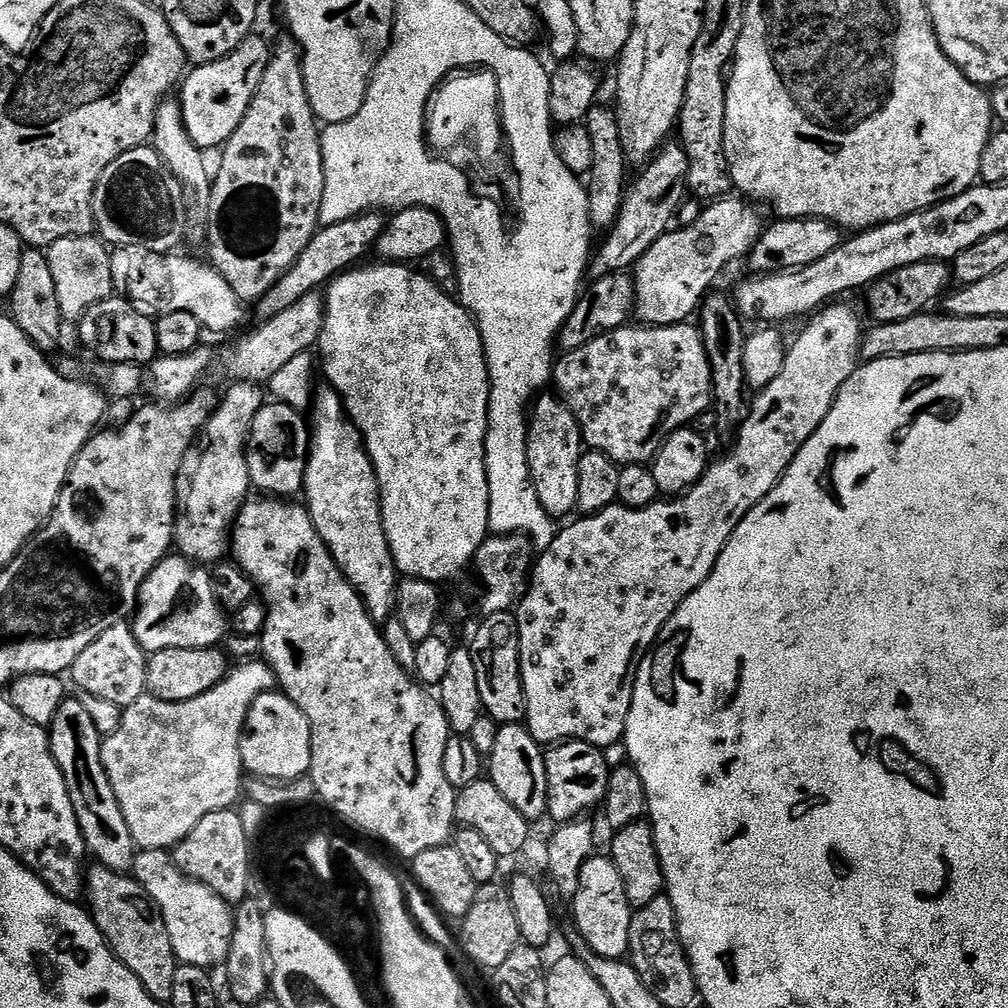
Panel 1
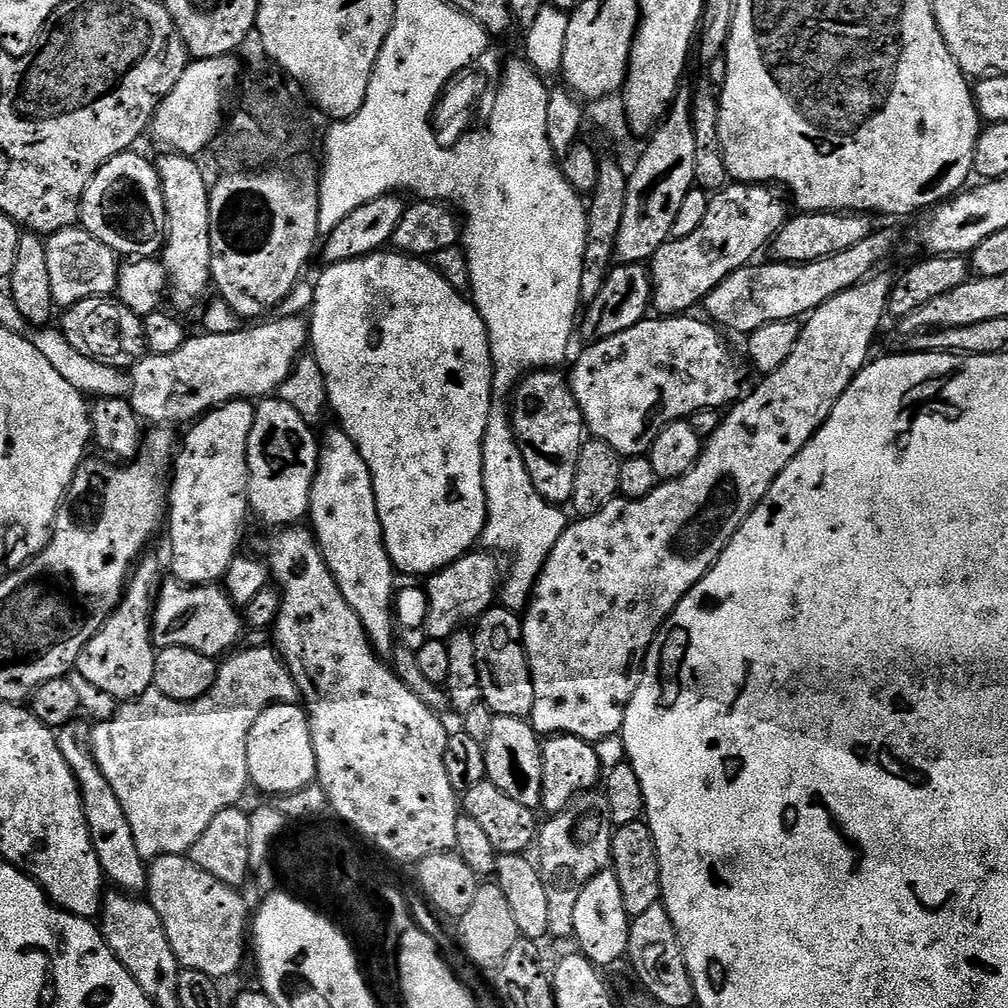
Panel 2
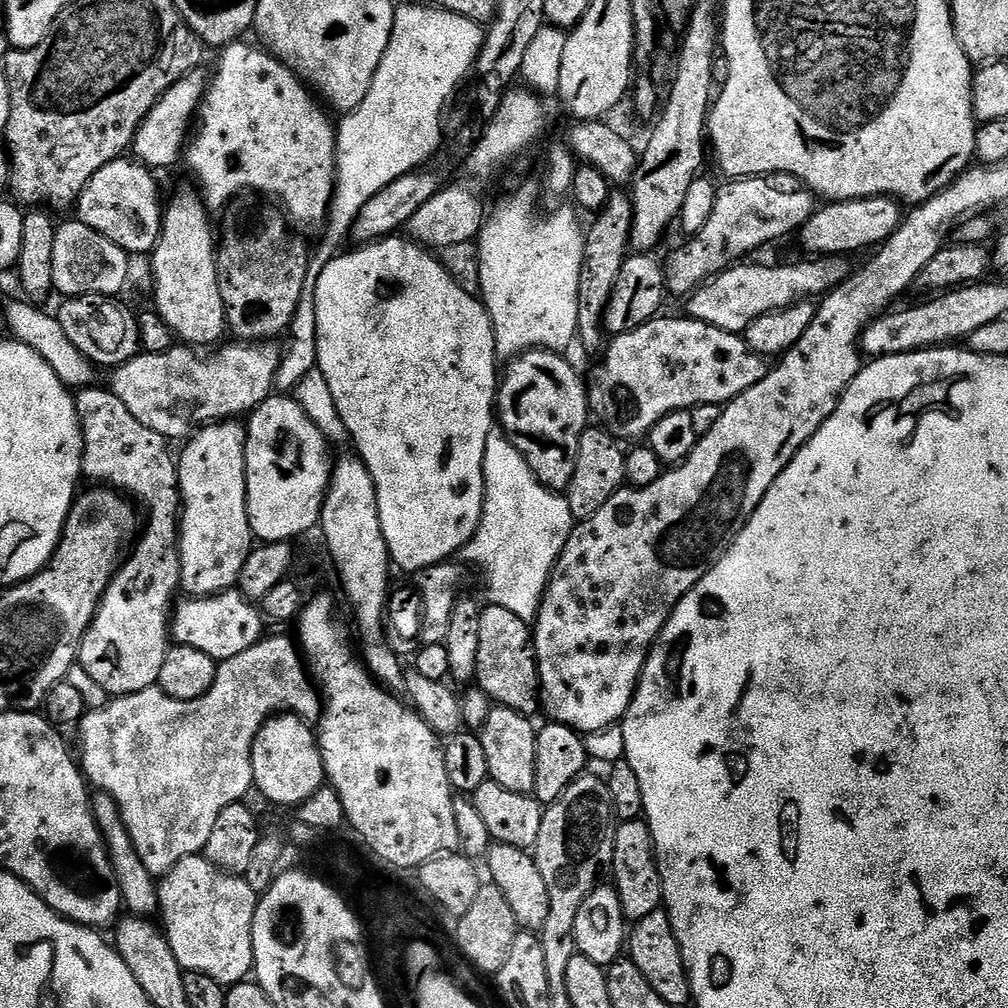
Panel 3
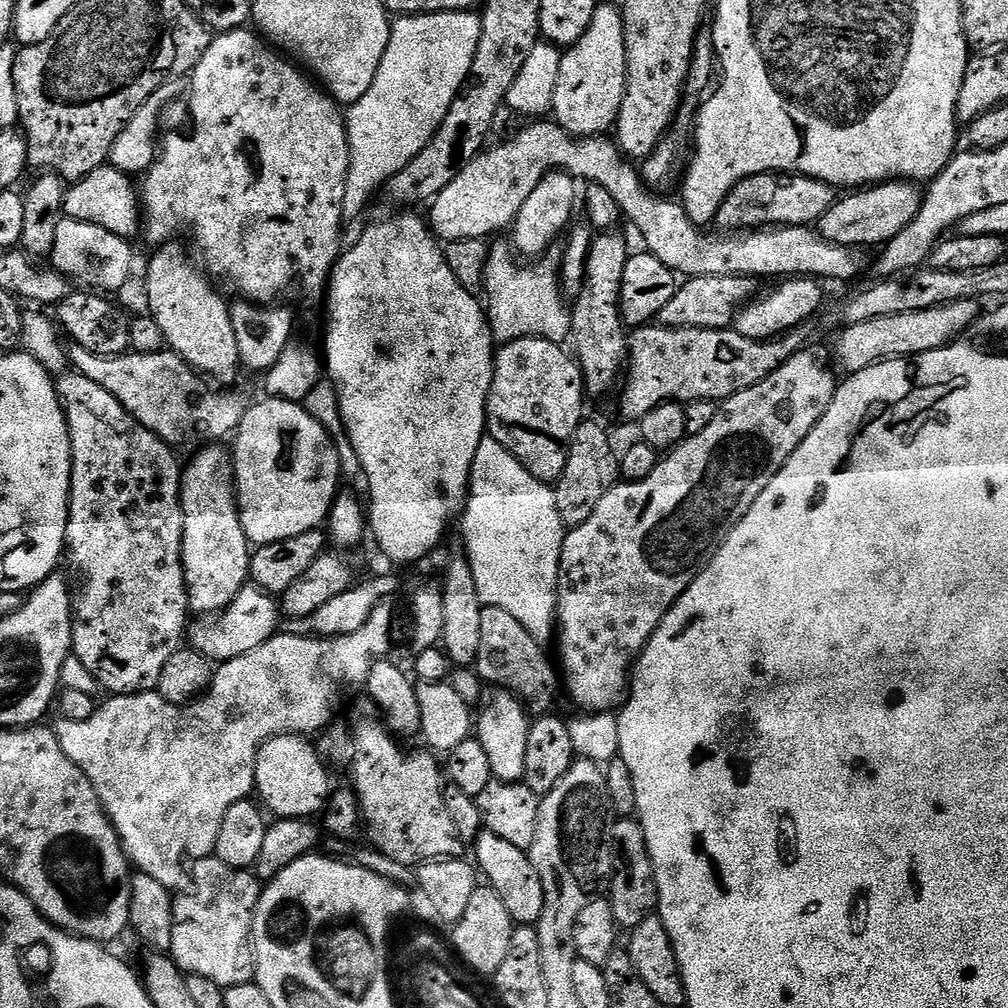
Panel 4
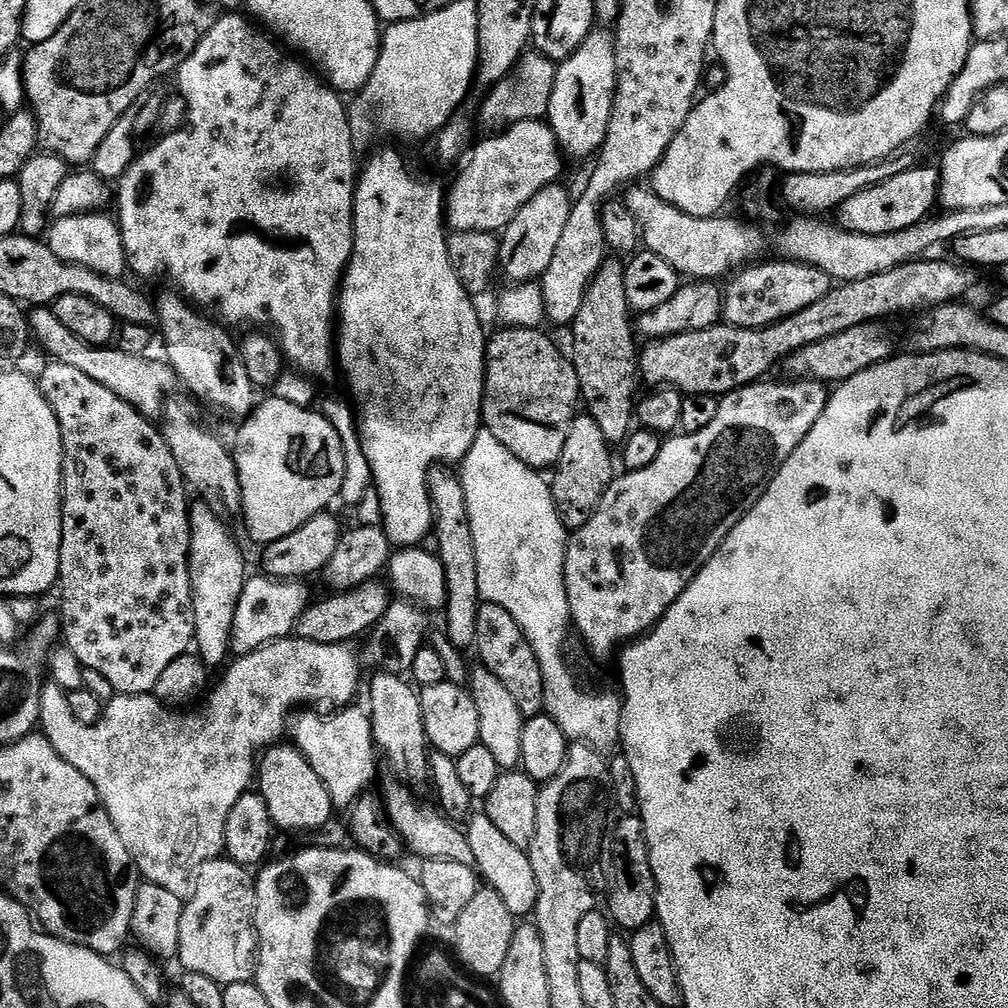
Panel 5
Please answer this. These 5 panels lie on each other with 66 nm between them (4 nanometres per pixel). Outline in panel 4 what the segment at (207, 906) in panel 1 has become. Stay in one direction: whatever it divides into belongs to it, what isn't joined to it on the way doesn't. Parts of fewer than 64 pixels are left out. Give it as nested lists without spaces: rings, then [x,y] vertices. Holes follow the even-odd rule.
[[[215,858],[195,861],[190,868],[190,884],[191,880],[187,891],[172,902],[172,959],[188,976],[210,978],[210,982],[218,982],[225,989],[233,984],[253,983],[254,968],[246,966],[254,964],[246,962],[254,962],[254,954],[242,954],[238,948],[252,938],[252,920],[262,891],[260,880],[251,871],[231,868]]]

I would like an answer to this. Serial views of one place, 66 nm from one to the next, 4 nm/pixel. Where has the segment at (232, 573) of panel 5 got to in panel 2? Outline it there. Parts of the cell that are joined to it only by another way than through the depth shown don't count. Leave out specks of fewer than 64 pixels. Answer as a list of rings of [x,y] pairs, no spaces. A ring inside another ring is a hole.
[[[231,400],[230,402],[226,402],[220,408],[214,408],[210,412],[205,412],[203,416],[200,417],[199,420],[195,421],[187,429],[188,432],[185,436],[182,436],[182,447],[179,449],[178,455],[175,457],[174,460],[174,475],[171,477],[170,480],[170,507],[167,509],[166,512],[166,536],[168,532],[168,540],[172,543],[172,568],[170,564],[170,572],[175,579],[179,580],[181,584],[185,586],[212,586],[215,585],[217,582],[223,581],[224,575],[226,574],[226,570],[230,570],[230,562],[234,562],[234,558],[238,555],[241,551],[240,548],[240,539],[244,536],[244,519],[247,516],[250,516],[250,509],[248,506],[248,443],[250,442],[250,430],[254,430],[254,418],[256,417],[256,404],[253,403],[251,400]]]

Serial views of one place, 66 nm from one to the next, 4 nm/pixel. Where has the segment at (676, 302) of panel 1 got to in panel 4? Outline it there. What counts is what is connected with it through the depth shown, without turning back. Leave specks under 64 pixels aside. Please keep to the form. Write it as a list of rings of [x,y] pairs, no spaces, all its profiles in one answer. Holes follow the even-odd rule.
[[[763,172],[757,176],[748,176],[744,180],[737,180],[732,191],[720,203],[720,210],[716,213],[715,223],[721,224],[724,230],[759,230],[773,226],[787,226],[789,228],[807,228],[819,225],[820,219],[834,206],[838,199],[838,192],[833,185],[824,184],[809,176],[798,176],[794,172]]]

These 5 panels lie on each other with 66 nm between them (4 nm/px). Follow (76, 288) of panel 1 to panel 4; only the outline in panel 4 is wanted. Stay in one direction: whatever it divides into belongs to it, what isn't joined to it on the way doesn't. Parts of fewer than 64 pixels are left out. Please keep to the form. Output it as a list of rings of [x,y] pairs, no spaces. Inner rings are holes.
[[[64,218],[58,226],[58,238],[54,238],[50,264],[57,272],[85,289],[113,294],[127,282],[132,272],[132,248],[128,244],[131,243],[125,237],[110,234],[110,230],[102,226]]]

